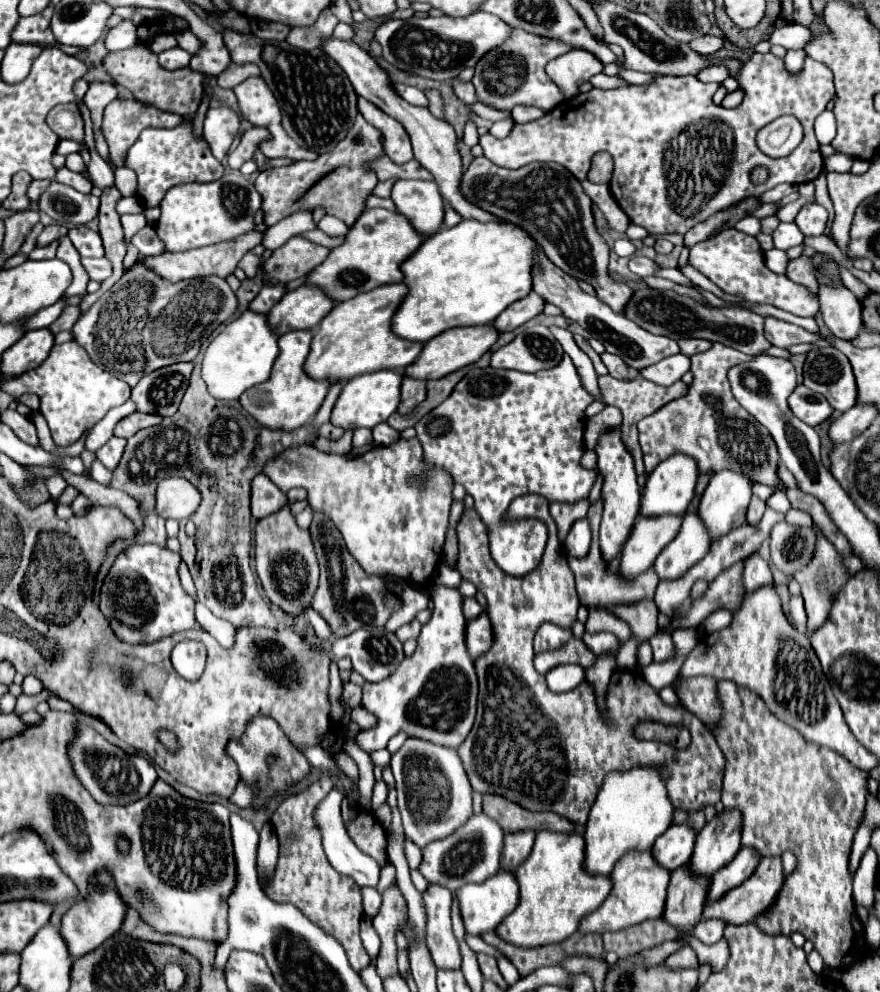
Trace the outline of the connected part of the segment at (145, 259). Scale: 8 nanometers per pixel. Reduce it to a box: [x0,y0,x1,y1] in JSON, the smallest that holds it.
[142,232,264,282]

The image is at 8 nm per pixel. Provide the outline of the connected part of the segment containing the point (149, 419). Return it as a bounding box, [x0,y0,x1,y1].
[114,412,160,438]

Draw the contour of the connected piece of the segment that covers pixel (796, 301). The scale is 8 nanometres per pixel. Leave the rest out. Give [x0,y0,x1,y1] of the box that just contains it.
[690,230,820,316]

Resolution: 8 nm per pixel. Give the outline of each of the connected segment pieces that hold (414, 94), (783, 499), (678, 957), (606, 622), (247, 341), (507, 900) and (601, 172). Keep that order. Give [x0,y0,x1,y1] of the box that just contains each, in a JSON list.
[[392,82,428,106],[766,491,790,512],[664,948,698,970],[586,610,630,642],[202,308,280,400],[456,870,520,936],[588,152,612,184]]

